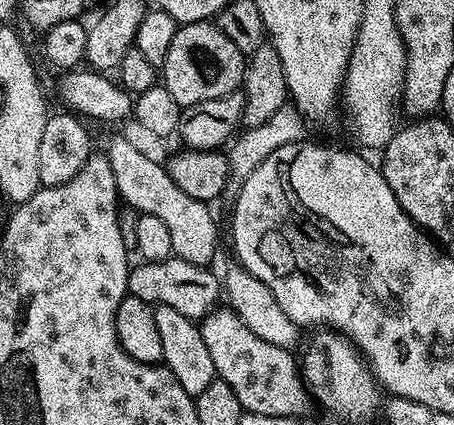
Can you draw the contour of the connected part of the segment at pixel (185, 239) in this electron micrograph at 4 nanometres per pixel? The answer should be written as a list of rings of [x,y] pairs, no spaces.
[[[112,138],[108,142],[106,156],[114,171],[114,184],[119,201],[125,207],[140,214],[153,214],[166,223],[170,232],[170,244],[175,257],[190,264],[207,267],[216,254],[216,222],[212,219],[209,203],[186,196],[174,180],[170,180],[167,169],[160,166],[148,154],[143,154],[128,138]]]

